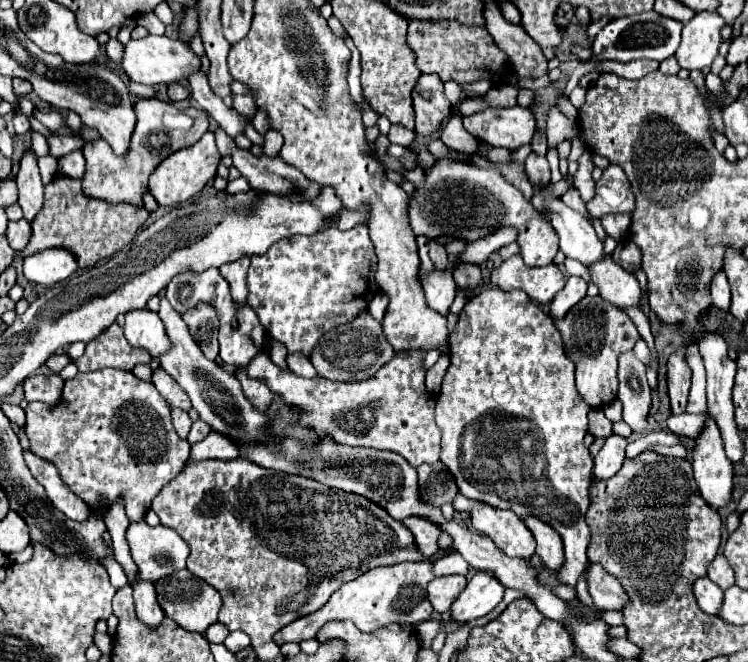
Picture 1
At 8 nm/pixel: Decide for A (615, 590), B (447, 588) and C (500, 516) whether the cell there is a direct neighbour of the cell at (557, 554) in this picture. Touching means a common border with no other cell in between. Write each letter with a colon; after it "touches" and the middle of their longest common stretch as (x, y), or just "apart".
A: apart
B: apart
C: touches (531, 534)

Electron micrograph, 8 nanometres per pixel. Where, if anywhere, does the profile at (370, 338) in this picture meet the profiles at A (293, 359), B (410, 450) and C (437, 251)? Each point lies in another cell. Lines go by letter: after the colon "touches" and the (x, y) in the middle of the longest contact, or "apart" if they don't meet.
A: touches (313, 366)
B: touches (356, 380)
C: apart

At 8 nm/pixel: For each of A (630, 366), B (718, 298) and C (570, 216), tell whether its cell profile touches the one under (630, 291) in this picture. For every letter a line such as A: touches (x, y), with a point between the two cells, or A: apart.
A: apart
B: apart
C: touches (597, 260)

